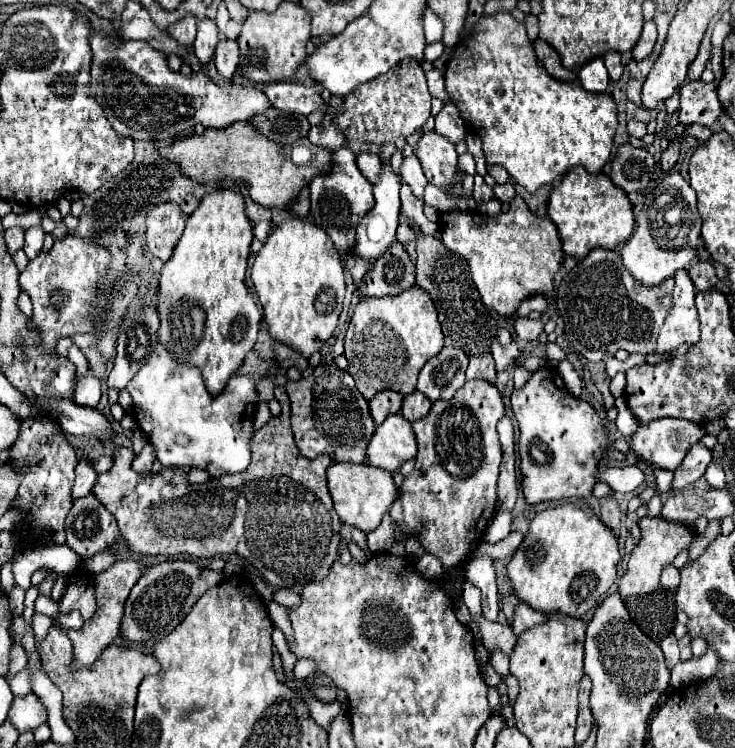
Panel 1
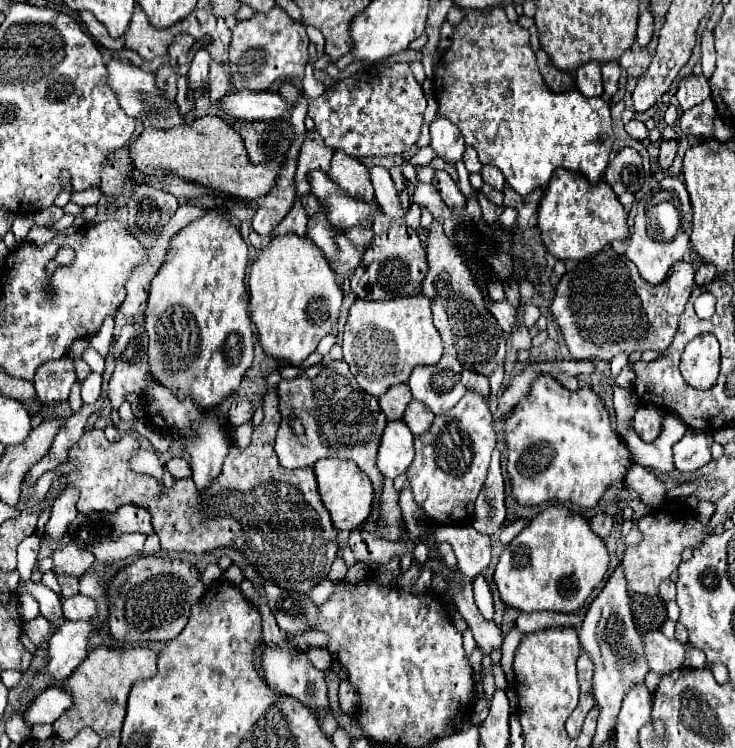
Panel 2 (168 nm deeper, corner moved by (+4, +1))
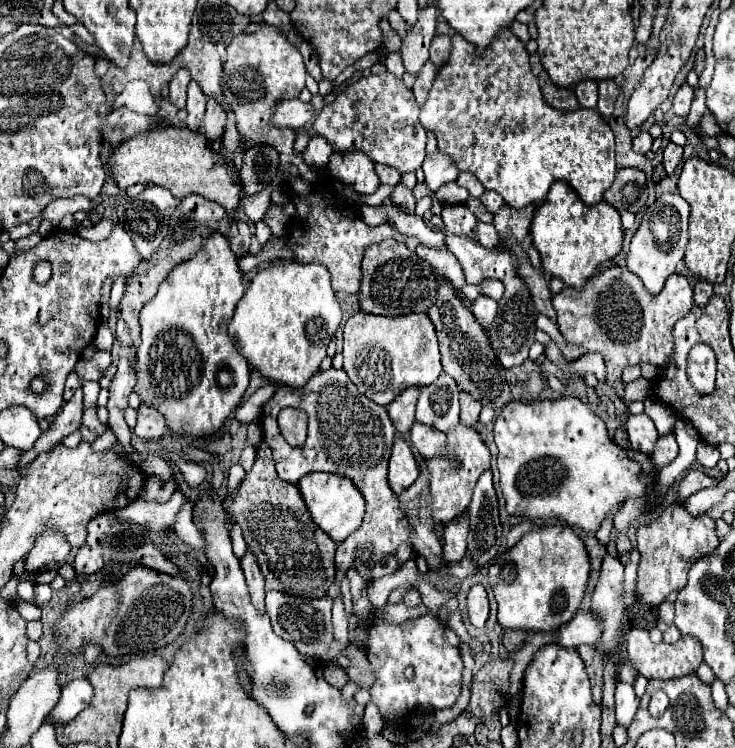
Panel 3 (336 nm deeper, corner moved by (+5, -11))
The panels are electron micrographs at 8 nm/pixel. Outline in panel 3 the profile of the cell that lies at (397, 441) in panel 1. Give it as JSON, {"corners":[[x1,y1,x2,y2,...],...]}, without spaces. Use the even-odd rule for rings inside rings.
{"corners":[[397,436,393,444,393,452,389,458,389,486,399,496,403,490,407,490,419,476,419,468,413,456,411,446]]}

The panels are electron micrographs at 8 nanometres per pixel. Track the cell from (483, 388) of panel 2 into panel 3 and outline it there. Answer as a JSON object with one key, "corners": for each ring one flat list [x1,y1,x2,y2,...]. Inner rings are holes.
{"corners":[[461,392,461,422,467,426,475,426,479,422,481,404,475,398,469,398,467,392]]}

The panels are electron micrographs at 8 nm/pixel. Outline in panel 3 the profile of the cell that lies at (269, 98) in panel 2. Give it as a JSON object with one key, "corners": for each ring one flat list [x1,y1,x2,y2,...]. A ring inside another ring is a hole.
{"corners":[[281,100,271,116,271,122,279,128,301,128,315,118,315,110,311,104,303,104,301,100]]}

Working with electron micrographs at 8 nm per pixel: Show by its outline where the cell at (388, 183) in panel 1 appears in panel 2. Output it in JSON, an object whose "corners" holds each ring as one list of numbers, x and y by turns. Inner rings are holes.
{"corners":[[320,170,308,172,308,182,312,194,328,208,328,220,334,228,352,228,356,224,372,224,374,218,380,214,376,202,364,204,348,196,340,186,336,186,328,174]]}

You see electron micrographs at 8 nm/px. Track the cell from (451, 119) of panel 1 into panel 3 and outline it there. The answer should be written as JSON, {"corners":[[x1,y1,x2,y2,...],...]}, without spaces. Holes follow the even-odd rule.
{"corners":[[435,152,425,158,423,162,423,172,425,172,425,184,435,192,441,184,453,182,459,176,459,170,455,164,451,164,449,156,443,156,443,152]]}

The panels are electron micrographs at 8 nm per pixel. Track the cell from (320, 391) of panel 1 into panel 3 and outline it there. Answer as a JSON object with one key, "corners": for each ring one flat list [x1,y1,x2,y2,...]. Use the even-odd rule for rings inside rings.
{"corners":[[329,368,325,372,315,372,311,376,311,380,303,386,303,388,291,388,291,386,279,386,275,396,263,404,263,412,261,412,261,424,263,424,263,434,265,434,265,442,269,444,269,448,273,450,273,458,275,458,275,466,277,466,277,474,281,480,297,484,305,474,309,472,331,472,331,474,341,474,347,476,355,482,355,486,359,488,359,492,363,494,363,498,367,500,367,512,363,518,363,524,357,532,353,532,345,542,341,542,337,546,337,554,335,554,335,564,339,570,347,570,349,566,355,566,359,570,359,574,365,578,367,576,367,564,357,564,357,548,359,546,371,546,373,548,373,556,371,562,379,562,383,556,395,554,397,546,407,542,409,544,409,522,403,516,397,496,393,494,393,490,387,484,387,462,391,456,391,446,395,440,395,428,387,416,387,410,379,404,375,404,373,400,367,400,363,394,357,392,355,384,347,378,345,370,335,370],[283,408,297,408,307,412,309,416,309,428,307,428,307,442,303,448,293,448,285,442,285,438,281,436,279,428,277,428,277,414]]}

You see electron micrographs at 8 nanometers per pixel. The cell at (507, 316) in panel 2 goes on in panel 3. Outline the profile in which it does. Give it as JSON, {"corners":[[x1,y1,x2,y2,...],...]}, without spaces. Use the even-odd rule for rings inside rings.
{"corners":[[481,296,481,298,477,298,477,300,473,302,471,312,475,314,475,318,479,320,479,324,481,324,483,328,489,328,489,326,493,326,493,322,495,322,497,302,495,302,493,298,489,298,489,296]]}

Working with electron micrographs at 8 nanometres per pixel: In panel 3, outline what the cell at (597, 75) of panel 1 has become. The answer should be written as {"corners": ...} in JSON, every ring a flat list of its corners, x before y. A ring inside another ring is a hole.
{"corners":[[583,80,575,86,577,100,583,108,595,108,597,104,597,82,595,80]]}

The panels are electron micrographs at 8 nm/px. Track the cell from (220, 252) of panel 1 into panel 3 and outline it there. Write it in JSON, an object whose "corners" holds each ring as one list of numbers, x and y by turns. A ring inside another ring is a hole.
{"corners":[[213,232,203,248,183,264,177,264,167,280,159,286,159,292,143,306,141,312,141,346,137,348,137,394,143,404,157,408,169,428,191,434,195,438,215,434,231,412,239,406,249,386,249,364,241,356,235,340,229,336,229,322,237,302,243,298,243,274,239,270,237,256,231,252,225,236]]}

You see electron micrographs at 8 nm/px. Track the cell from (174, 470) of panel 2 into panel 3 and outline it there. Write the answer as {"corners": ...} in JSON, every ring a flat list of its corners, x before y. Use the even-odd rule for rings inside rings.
{"corners":[[151,476,151,478,147,478,147,484,145,484,143,492,141,492,141,498,167,502,173,496,175,490,177,490,177,482,175,480,167,480,165,482,165,480,159,480,159,476]]}

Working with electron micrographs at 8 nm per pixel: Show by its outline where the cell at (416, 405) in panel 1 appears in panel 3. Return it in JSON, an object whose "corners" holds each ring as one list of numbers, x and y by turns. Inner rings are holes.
{"corners":[[413,422,411,426,411,446,423,456,423,458,433,458,433,456,439,456,441,448,445,446,445,434,431,428,431,426,425,426,425,424,417,424]]}

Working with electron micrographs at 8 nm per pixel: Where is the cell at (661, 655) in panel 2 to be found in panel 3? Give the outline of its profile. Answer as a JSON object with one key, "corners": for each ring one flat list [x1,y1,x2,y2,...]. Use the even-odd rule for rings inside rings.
{"corners":[[633,628,627,636,627,658,635,664,635,668,641,676,645,676,649,680,671,680,671,678,695,674,703,662,703,652,701,652,701,644,693,636,683,636,675,644,665,644,665,642,653,644,649,640,647,630]]}

